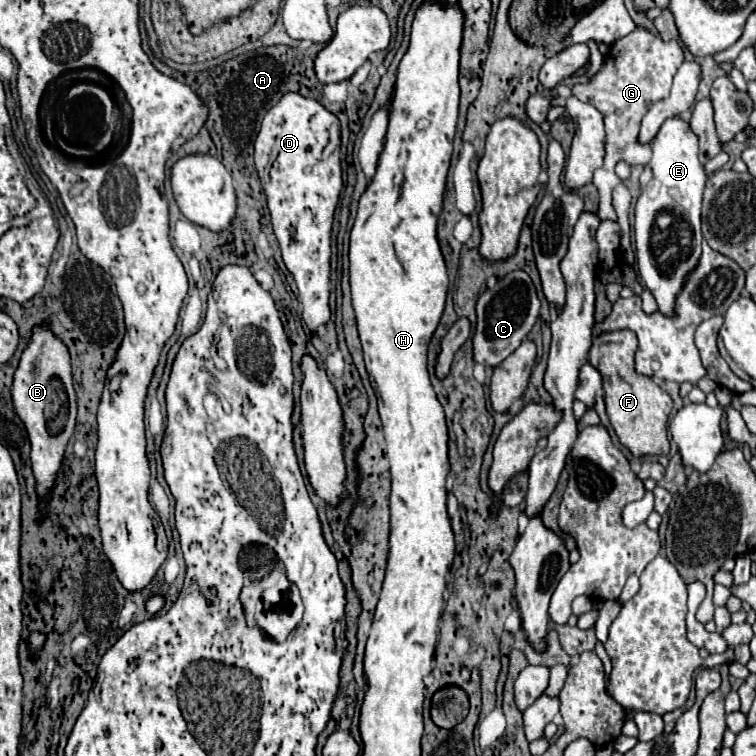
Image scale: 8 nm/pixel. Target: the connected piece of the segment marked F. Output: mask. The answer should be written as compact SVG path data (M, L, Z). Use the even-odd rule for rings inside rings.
M604 331L592 343L590 365L602 375L606 411L622 445L626 445L636 457L668 455L668 415L672 411L672 399L652 381L652 377L636 373L636 347L638 339L632 331Z

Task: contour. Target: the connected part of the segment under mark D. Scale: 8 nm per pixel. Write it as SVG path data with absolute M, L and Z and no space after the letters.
M286 93L262 119L260 133L254 141L254 161L268 199L272 215L272 227L280 243L282 259L288 271L294 275L298 289L297 298L302 305L302 319L314 333L320 325L330 321L330 233L338 197L342 191L342 169L338 143L330 145L330 127L340 123L336 115L324 109L316 99L302 97L300 93Z

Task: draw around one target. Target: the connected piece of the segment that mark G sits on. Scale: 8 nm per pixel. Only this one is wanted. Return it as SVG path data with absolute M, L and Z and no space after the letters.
M634 29L632 33L628 33L626 37L610 45L610 51L606 55L600 73L588 85L576 85L572 89L572 93L580 101L594 105L604 115L606 157L604 157L604 165L594 173L594 181L592 181L600 191L598 217L612 217L612 221L616 221L616 211L612 207L612 195L610 195L612 189L620 183L620 179L614 173L616 163L626 161L630 167L648 165L652 157L652 149L650 145L638 141L640 121L656 101L662 101L670 95L672 77L676 75L682 61L684 61L684 49L678 39L664 41L646 29Z

